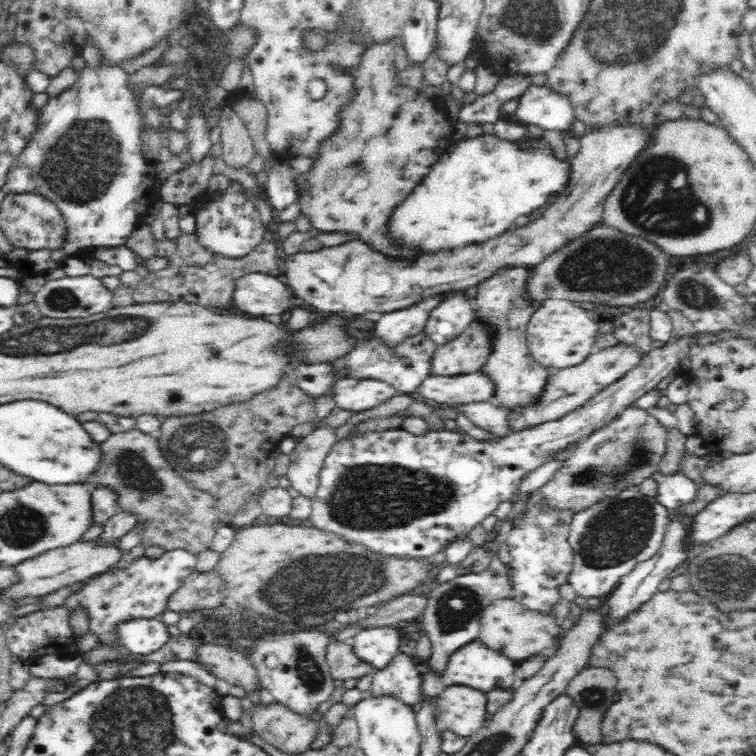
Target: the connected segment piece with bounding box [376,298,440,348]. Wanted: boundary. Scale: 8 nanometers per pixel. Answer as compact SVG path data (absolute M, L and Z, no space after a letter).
M428 298L408 310L396 310L390 314L382 314L382 318L376 322L376 338L388 346L394 348L402 344L406 338L412 338L422 332L424 320L428 320L428 312L432 306L436 306L440 298Z

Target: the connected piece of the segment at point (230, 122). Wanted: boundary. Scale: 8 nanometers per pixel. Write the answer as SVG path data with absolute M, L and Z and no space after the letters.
M224 108L220 112L220 129L222 130L220 144L224 163L229 168L247 167L256 156L256 146L248 135L248 129L240 116L234 110Z

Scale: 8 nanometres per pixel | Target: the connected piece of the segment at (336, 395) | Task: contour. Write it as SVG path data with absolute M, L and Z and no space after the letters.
M340 376L329 388L335 408L360 412L386 402L398 394L397 390L387 382L373 378L358 379Z

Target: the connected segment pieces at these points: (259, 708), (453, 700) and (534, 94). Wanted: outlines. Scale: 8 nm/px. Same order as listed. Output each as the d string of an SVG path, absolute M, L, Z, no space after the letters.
M276 702L256 705L252 726L252 730L276 750L294 754L308 750L319 732L314 717L292 712L286 705Z
M448 686L446 692L442 692L442 698L439 704L439 730L450 730L454 734L457 734L457 736L474 737L488 720L486 714L487 704L486 692L480 692L480 690L470 688L470 686Z
M530 85L518 97L513 120L522 126L536 126L542 130L563 132L570 129L574 119L570 101L547 85Z

